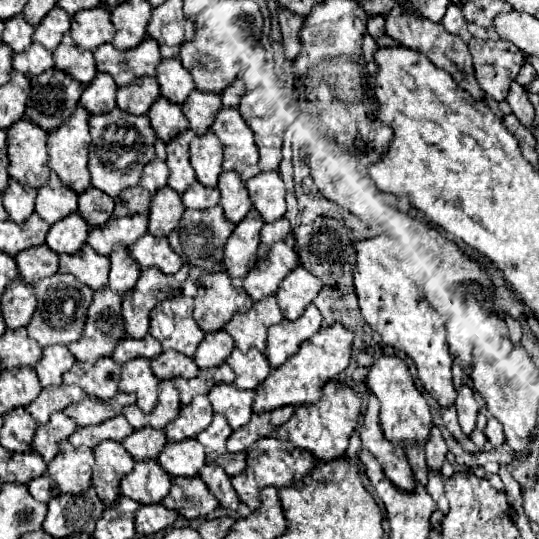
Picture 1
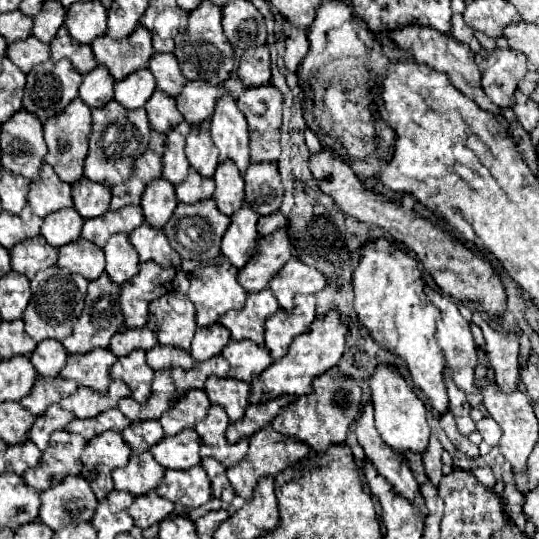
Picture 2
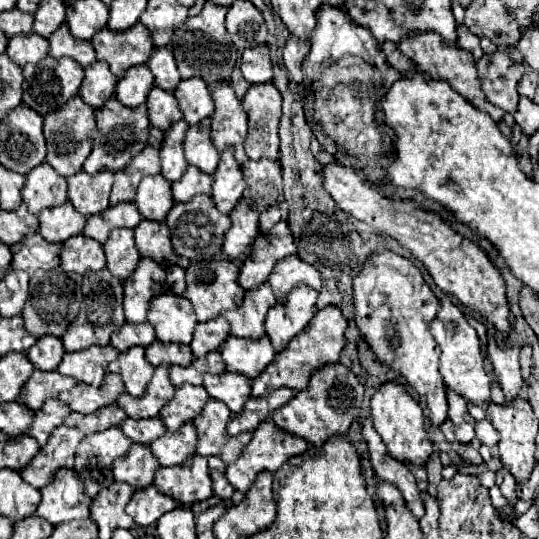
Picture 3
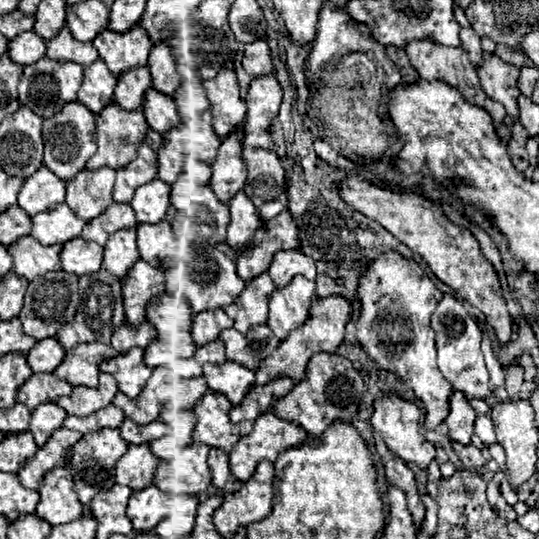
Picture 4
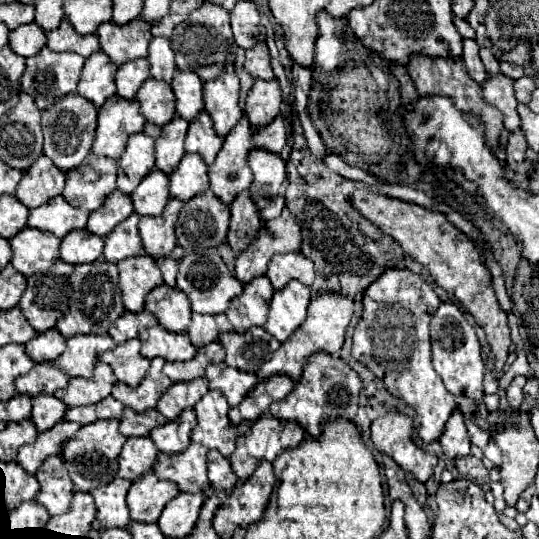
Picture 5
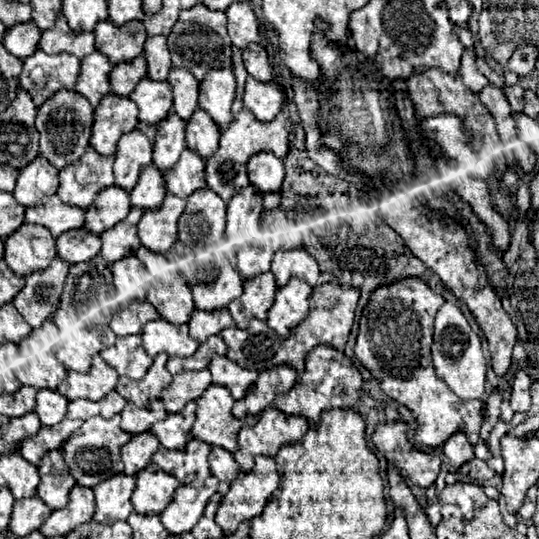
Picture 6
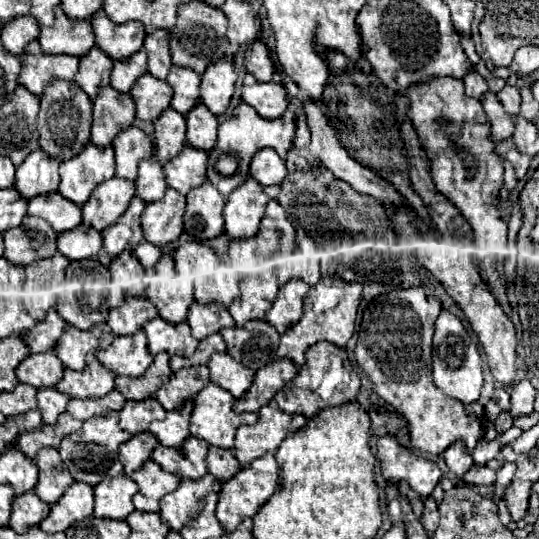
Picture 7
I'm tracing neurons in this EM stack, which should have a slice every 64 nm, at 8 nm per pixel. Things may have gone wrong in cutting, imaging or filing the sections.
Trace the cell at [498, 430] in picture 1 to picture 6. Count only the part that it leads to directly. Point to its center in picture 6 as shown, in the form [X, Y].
[396, 345]

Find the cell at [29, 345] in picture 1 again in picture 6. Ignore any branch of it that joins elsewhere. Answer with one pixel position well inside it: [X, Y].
[5, 324]

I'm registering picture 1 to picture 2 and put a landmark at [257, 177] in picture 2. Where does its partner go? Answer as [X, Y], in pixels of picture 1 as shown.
[261, 181]

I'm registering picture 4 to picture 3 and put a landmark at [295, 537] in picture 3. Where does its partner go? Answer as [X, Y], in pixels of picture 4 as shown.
[296, 531]

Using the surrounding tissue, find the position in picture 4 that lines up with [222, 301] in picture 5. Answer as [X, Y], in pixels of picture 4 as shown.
[222, 295]

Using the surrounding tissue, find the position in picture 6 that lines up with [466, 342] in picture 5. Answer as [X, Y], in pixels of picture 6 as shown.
[470, 340]

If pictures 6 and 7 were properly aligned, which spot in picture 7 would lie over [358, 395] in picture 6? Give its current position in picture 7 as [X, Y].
[358, 397]

